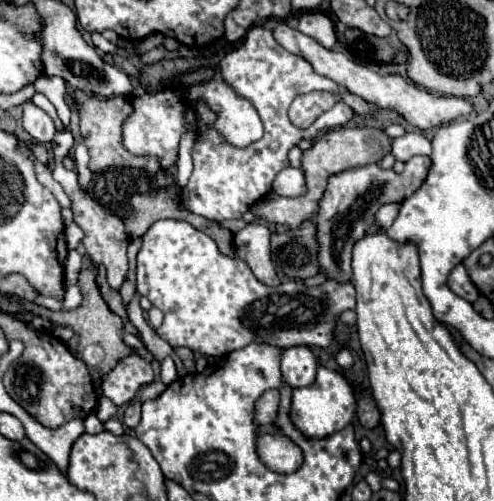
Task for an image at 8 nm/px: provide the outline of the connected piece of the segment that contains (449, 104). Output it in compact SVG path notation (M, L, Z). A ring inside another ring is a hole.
M275 22L273 36L289 52L295 52L295 54L301 54L303 58L307 58L313 64L315 72L331 78L339 86L347 88L351 94L357 94L363 100L367 100L367 102L371 102L371 104L375 104L379 108L399 112L409 124L413 124L413 126L417 126L421 130L429 130L429 128L433 128L437 124L455 120L459 116L467 116L471 112L471 104L467 100L463 100L463 98L457 98L457 96L435 96L435 94L419 88L417 84L411 84L409 80L401 78L399 74L381 76L381 74L377 74L377 72L373 72L373 70L349 60L347 53L323 48L317 40L311 40L311 36L305 36L303 32L287 26L285 22Z

